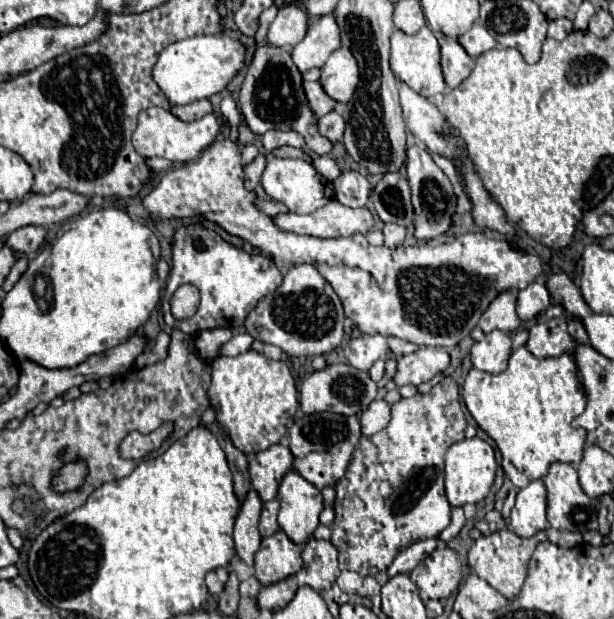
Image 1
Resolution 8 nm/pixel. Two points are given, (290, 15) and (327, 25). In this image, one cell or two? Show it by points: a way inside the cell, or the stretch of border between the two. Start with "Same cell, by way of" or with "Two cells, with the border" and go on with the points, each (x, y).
Two cells, with the border (291, 50), (299, 42), (301, 42), (301, 40), (303, 40), (305, 34), (308, 32), (308, 25), (310, 22)

